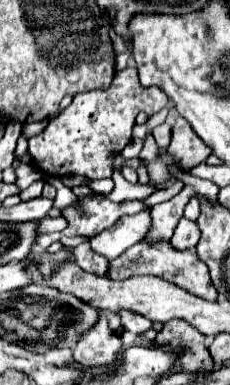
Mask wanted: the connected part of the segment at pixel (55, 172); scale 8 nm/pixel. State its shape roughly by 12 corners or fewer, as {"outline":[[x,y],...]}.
{"outline":[[132,66],[75,95],[29,139],[49,177],[113,175],[143,111],[167,105]]}

